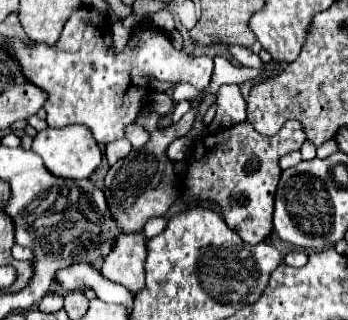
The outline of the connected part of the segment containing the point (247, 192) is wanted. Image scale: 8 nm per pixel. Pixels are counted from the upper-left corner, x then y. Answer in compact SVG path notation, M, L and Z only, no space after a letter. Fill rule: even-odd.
M288 120L276 136L258 134L252 124L240 122L210 134L192 146L188 160L188 172L184 178L184 192L180 200L184 206L196 206L200 202L212 202L220 208L224 222L248 244L266 240L272 232L272 210L276 184L280 180L280 156L300 150L304 144L304 126L296 120Z

